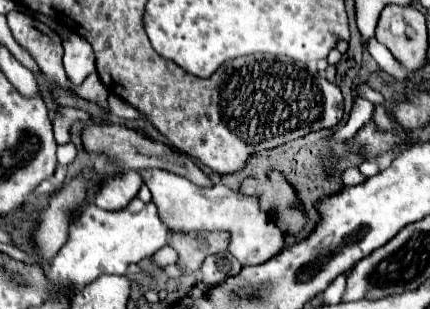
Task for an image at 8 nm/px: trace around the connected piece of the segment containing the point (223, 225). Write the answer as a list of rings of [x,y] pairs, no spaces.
[[[147,168],[139,172],[149,174],[145,184],[153,194],[153,202],[159,206],[159,214],[163,222],[171,228],[171,232],[189,232],[189,230],[223,230],[231,234],[231,246],[237,260],[247,264],[263,264],[271,256],[279,254],[285,246],[285,232],[273,222],[271,214],[261,208],[259,194],[241,194],[239,190],[231,190],[229,186],[213,186],[199,188],[183,176],[171,174],[161,168]]]

